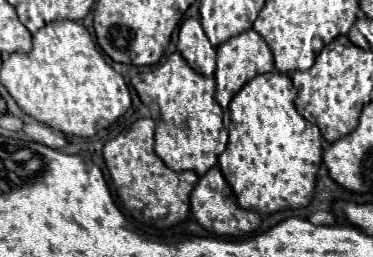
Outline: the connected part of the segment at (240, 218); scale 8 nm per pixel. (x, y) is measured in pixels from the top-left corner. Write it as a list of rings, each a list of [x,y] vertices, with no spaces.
[[[214,165],[206,175],[202,175],[196,183],[196,187],[190,193],[190,209],[196,221],[206,229],[212,231],[220,237],[244,237],[250,235],[252,231],[258,229],[260,225],[260,215],[254,211],[246,211],[238,205],[236,195],[232,193],[228,181],[224,179],[222,171],[218,165]]]

